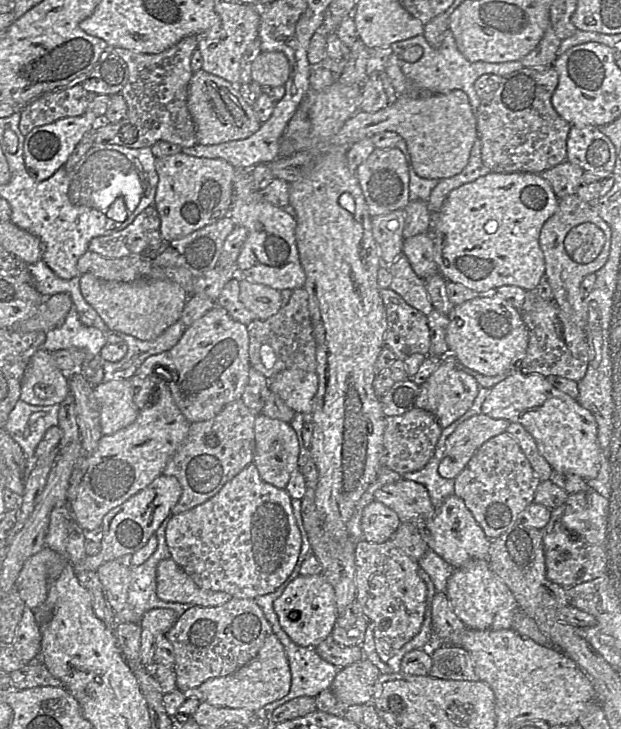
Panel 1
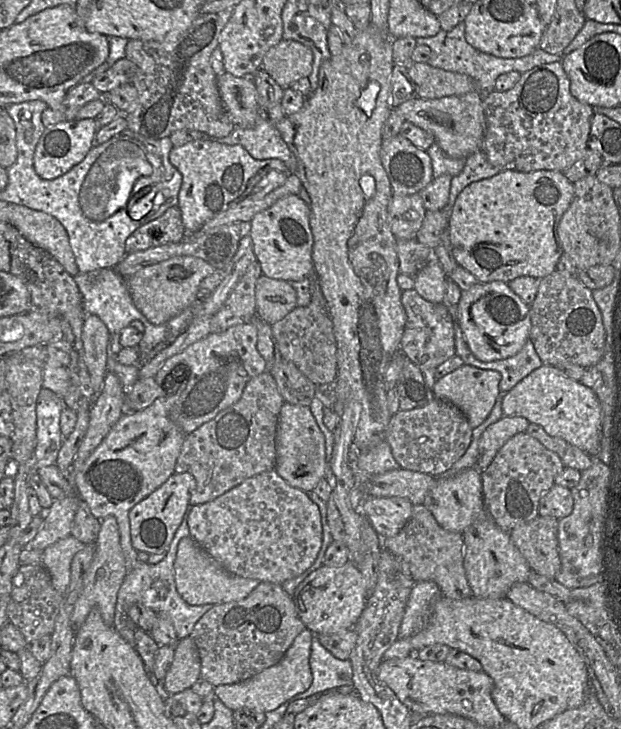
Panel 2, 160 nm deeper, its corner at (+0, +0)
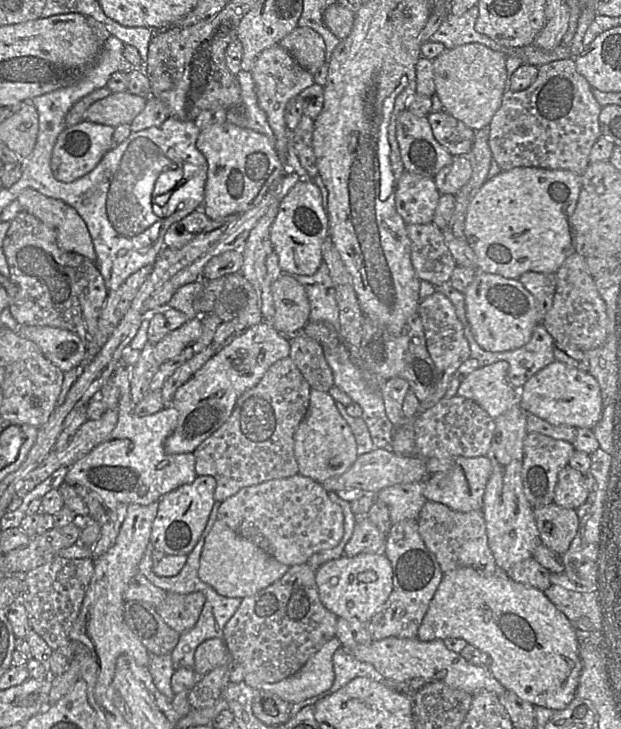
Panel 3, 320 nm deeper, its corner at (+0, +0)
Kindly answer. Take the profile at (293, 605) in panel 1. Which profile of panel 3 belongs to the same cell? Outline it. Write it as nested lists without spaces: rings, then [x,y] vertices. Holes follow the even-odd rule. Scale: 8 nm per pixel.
[[[361,553],[354,557],[341,556],[331,560],[316,571],[316,585],[319,598],[324,607],[338,618],[356,619],[369,622],[389,598],[393,589],[393,573],[391,563],[383,553]]]

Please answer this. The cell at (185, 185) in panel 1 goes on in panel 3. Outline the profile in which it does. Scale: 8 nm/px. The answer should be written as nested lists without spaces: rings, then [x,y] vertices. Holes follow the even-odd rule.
[[[227,120],[202,130],[196,147],[207,160],[208,170],[201,210],[211,221],[232,214],[243,214],[252,209],[261,202],[271,185],[287,173],[282,158],[268,137]]]

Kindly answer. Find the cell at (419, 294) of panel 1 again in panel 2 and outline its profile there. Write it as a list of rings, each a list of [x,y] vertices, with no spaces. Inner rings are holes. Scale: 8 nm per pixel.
[[[435,256],[413,278],[413,290],[422,298],[433,303],[442,302],[449,278]]]

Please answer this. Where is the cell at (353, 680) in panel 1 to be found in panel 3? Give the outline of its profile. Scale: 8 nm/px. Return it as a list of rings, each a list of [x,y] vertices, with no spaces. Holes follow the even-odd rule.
[[[460,567],[446,573],[438,586],[416,638],[421,641],[463,638],[491,658],[488,668],[494,678],[508,691],[534,707],[565,709],[574,698],[581,659],[576,634],[569,619],[536,588],[514,582],[506,573],[484,573],[472,567]]]

